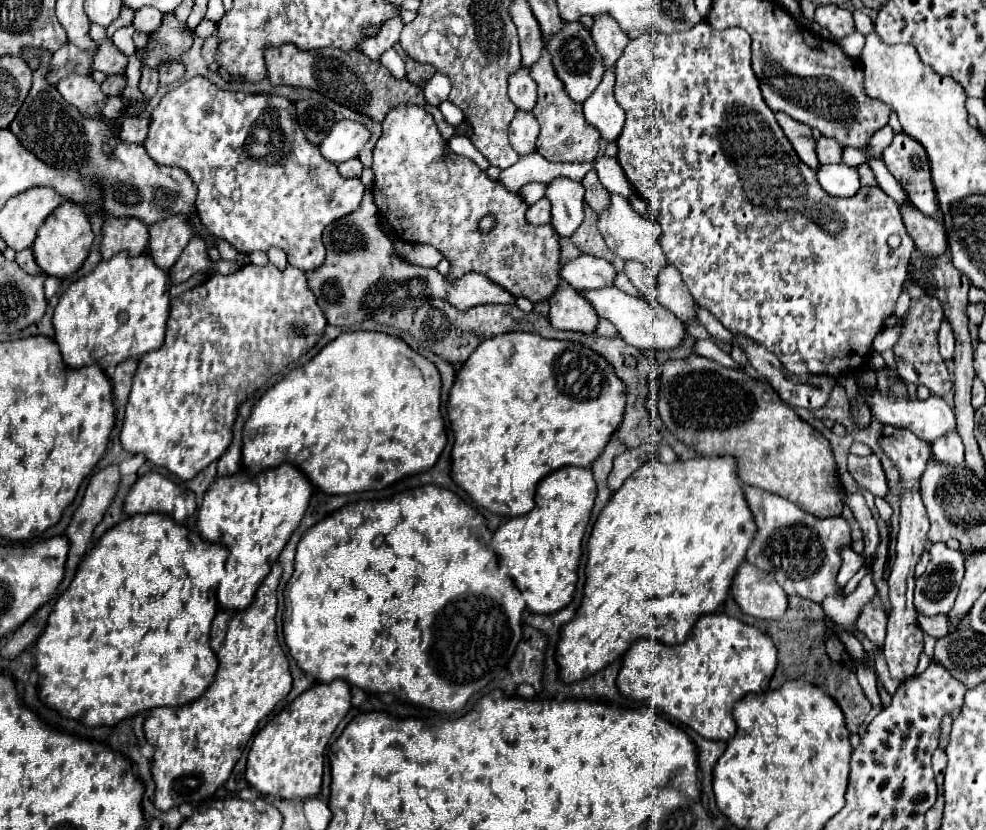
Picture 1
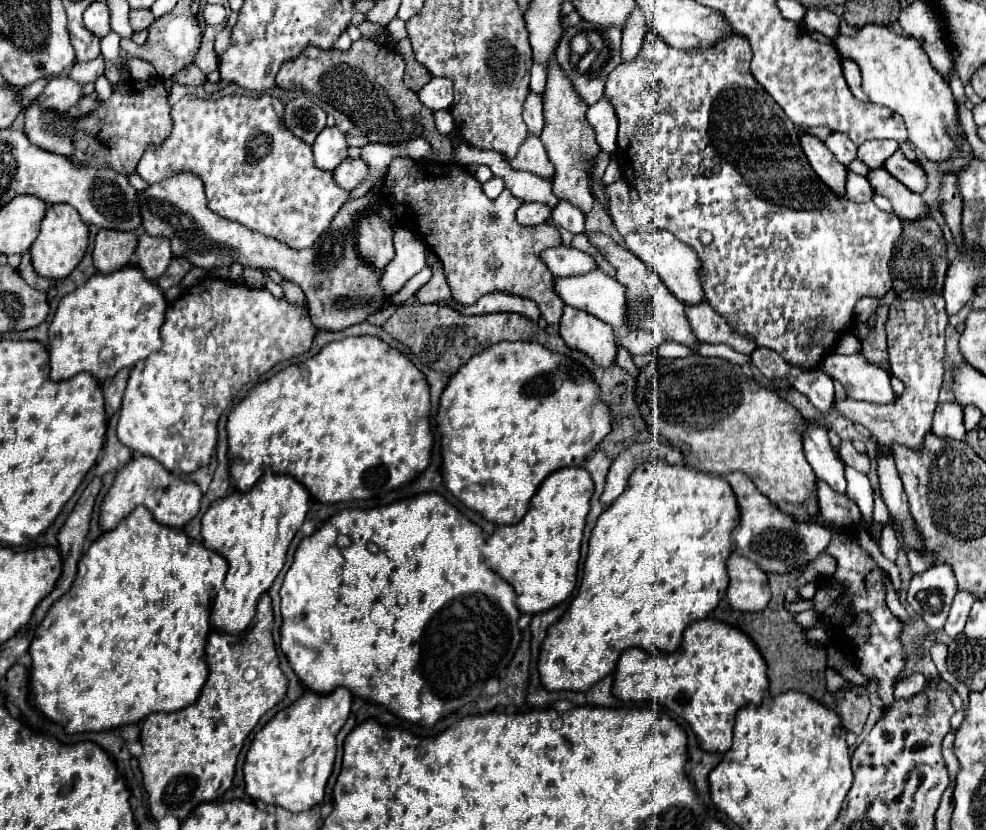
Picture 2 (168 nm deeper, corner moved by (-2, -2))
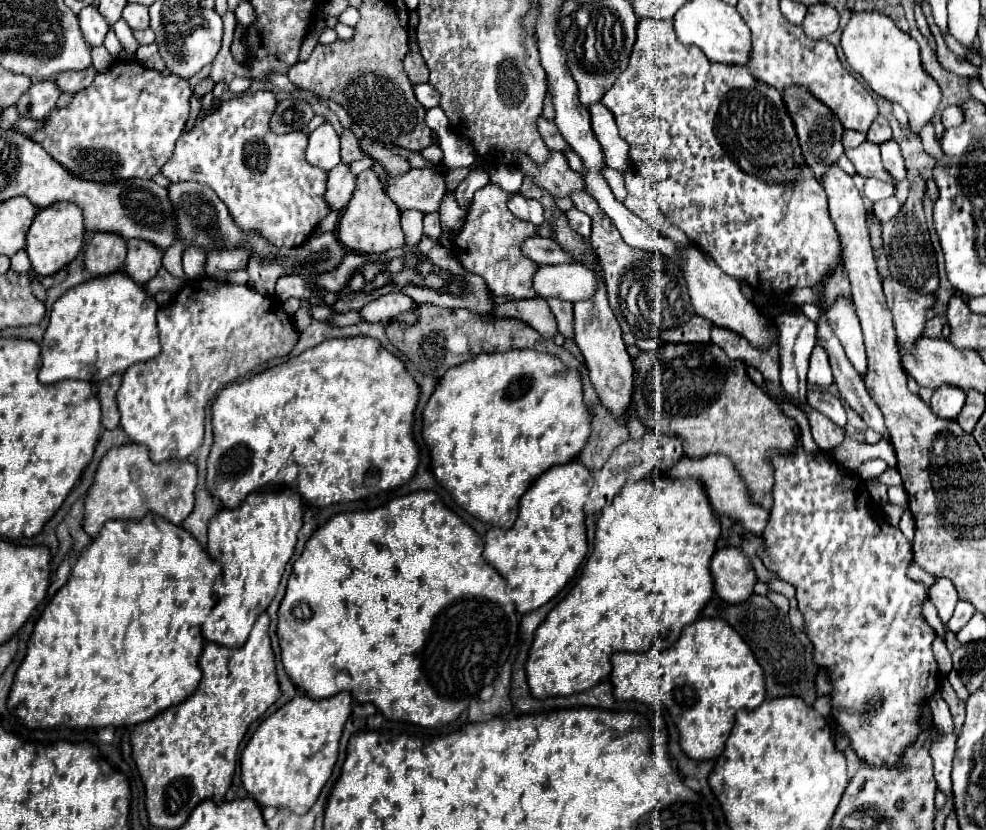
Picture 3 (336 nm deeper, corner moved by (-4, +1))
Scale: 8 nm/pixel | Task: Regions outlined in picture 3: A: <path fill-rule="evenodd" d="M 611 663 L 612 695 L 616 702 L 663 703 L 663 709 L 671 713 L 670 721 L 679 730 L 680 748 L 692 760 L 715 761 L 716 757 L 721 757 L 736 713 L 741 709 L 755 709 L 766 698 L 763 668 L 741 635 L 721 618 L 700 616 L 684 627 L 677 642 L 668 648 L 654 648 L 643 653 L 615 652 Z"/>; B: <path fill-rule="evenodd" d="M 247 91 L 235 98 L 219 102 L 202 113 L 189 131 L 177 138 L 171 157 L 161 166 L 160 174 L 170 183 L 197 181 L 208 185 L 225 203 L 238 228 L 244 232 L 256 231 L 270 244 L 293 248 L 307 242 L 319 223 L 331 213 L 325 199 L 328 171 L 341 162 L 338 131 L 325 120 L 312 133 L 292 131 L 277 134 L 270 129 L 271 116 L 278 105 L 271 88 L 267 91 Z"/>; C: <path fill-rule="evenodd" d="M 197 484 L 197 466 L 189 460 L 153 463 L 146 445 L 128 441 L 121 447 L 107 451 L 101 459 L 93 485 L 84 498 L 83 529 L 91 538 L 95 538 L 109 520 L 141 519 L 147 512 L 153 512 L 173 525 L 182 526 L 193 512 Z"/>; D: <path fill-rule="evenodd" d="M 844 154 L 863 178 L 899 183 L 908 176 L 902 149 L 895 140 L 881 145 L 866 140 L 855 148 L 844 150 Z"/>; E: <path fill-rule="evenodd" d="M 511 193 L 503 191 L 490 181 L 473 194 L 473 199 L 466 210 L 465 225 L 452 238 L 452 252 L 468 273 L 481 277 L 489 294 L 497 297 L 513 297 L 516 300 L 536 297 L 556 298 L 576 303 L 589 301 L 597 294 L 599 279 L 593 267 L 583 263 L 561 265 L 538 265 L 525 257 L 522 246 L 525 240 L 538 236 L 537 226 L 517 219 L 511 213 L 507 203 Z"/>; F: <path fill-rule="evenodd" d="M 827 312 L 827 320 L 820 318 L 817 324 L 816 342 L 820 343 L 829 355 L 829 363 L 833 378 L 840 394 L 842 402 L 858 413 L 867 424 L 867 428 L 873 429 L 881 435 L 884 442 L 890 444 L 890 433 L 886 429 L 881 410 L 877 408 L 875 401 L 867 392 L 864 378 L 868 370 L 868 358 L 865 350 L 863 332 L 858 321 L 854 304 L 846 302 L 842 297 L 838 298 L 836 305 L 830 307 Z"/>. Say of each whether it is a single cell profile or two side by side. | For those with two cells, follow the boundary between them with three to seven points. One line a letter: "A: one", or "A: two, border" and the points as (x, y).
A: one
B: two, border (308, 134), (305, 159), (327, 172)
C: one
D: two, border (880, 145), (880, 158), (885, 171), (892, 181)
E: two, border (540, 265), (534, 272), (532, 279), (532, 286), (540, 295)
F: two, border (826, 320), (827, 326), (840, 343), (846, 359), (863, 378)

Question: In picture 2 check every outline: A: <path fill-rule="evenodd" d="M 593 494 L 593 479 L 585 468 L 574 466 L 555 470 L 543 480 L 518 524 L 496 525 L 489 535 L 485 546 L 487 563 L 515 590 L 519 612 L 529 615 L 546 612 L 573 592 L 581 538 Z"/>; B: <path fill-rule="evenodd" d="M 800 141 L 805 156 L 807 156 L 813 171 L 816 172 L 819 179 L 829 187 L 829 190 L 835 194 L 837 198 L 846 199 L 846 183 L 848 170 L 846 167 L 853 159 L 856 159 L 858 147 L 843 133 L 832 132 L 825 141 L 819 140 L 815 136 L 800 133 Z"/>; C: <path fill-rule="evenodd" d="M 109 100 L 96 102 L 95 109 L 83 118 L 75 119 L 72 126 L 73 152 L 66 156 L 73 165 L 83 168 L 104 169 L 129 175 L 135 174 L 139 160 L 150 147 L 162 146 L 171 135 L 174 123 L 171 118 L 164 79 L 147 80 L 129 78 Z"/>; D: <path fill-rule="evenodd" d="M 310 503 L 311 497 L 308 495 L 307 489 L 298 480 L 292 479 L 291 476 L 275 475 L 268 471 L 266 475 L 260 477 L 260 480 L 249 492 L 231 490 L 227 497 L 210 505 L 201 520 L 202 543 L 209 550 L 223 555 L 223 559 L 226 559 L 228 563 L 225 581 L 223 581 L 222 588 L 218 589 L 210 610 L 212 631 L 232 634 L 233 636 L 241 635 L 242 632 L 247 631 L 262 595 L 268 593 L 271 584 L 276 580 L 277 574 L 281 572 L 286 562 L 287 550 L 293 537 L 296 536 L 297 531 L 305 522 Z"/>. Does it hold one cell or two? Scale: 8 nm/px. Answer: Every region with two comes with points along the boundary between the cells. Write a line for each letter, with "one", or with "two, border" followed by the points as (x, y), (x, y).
A: one
B: two, border (824, 141), (824, 145), (834, 157), (846, 166)
C: one
D: one

